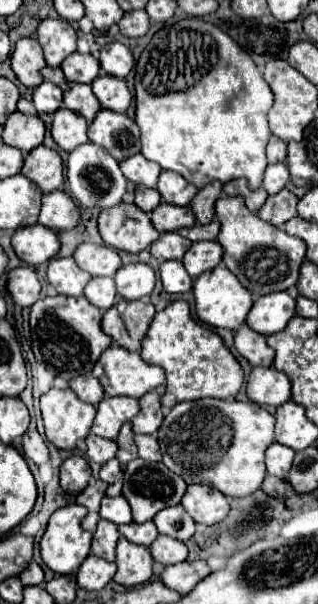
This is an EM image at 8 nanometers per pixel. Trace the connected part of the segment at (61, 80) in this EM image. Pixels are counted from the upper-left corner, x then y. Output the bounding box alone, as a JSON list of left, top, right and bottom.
[41,67,69,91]

